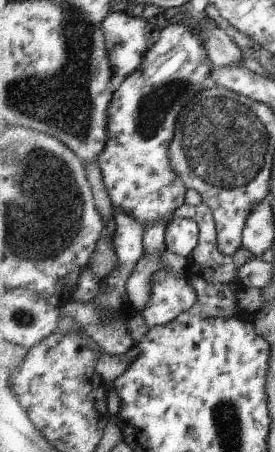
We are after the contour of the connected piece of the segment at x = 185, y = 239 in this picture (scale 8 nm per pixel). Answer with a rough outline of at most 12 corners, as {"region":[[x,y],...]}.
{"region":[[176,217],[169,250],[191,256],[203,240],[200,223]]}

